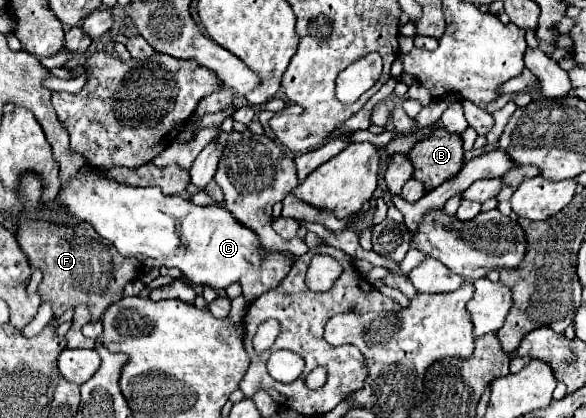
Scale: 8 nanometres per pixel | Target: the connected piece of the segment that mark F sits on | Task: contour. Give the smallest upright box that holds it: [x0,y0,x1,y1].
[16,219,142,321]

